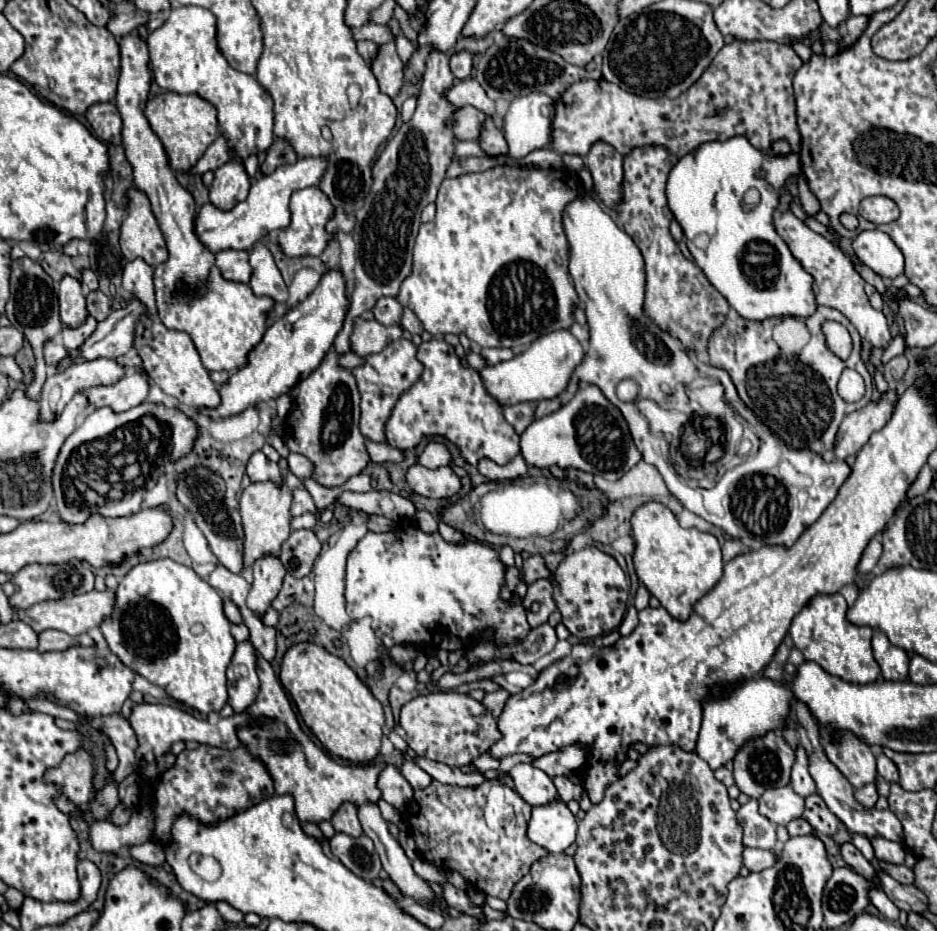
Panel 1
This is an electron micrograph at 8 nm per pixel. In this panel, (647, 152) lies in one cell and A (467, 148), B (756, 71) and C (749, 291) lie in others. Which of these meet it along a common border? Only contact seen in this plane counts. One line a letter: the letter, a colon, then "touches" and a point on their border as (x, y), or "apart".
A: apart
B: touches (654, 145)
C: touches (713, 285)

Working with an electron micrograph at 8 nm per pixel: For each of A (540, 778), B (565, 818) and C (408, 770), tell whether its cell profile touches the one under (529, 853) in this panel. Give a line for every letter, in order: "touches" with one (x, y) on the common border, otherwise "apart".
A: touches (524, 800)
B: touches (528, 836)
C: touches (425, 787)

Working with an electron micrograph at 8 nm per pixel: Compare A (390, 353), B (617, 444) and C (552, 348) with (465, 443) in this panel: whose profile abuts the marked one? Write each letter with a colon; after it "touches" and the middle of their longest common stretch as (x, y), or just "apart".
A: touches (402, 393)
B: touches (519, 445)
C: touches (488, 390)

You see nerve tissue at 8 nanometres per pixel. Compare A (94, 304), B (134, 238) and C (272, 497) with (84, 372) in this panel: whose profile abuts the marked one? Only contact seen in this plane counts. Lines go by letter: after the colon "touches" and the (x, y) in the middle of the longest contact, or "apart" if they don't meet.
A: apart
B: apart
C: apart

